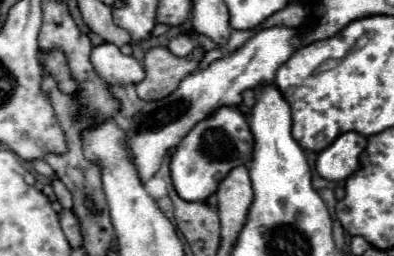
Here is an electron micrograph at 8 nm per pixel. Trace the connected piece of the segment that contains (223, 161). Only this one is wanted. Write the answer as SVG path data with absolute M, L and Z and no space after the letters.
M233 106L219 108L213 116L201 120L177 146L171 158L171 178L177 194L183 200L207 200L215 190L219 180L239 164L251 158L253 136L247 118Z

